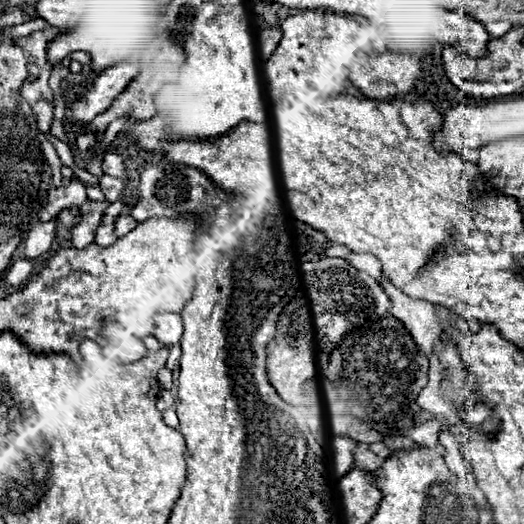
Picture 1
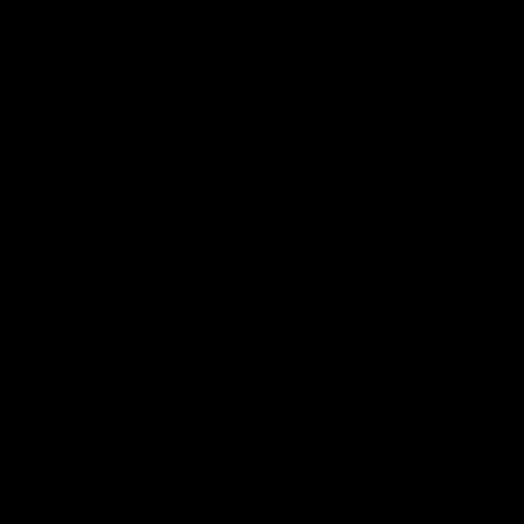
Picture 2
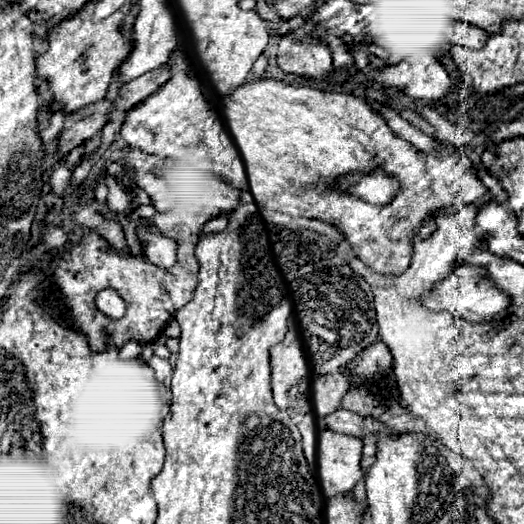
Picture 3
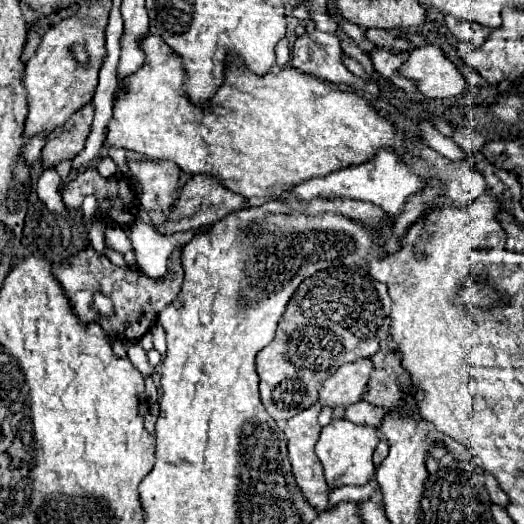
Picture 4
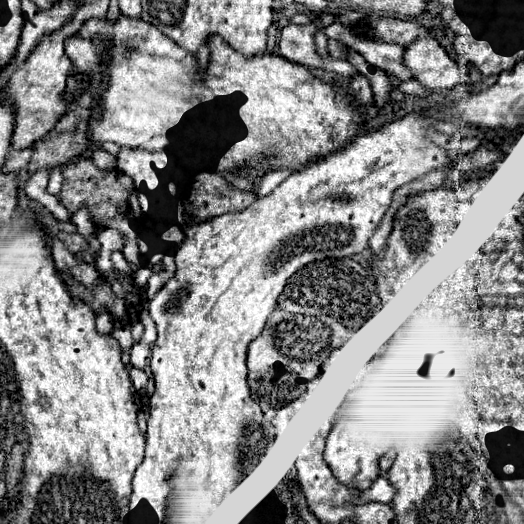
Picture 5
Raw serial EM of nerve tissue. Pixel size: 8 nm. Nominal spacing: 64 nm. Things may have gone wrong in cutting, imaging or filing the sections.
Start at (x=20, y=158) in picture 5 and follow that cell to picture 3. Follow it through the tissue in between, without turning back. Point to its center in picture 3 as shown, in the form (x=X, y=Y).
(x=49, y=134)

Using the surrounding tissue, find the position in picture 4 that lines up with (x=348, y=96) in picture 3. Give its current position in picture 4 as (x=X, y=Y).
(x=355, y=94)

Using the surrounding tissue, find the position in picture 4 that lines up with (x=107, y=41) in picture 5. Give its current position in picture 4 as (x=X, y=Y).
(x=110, y=43)

